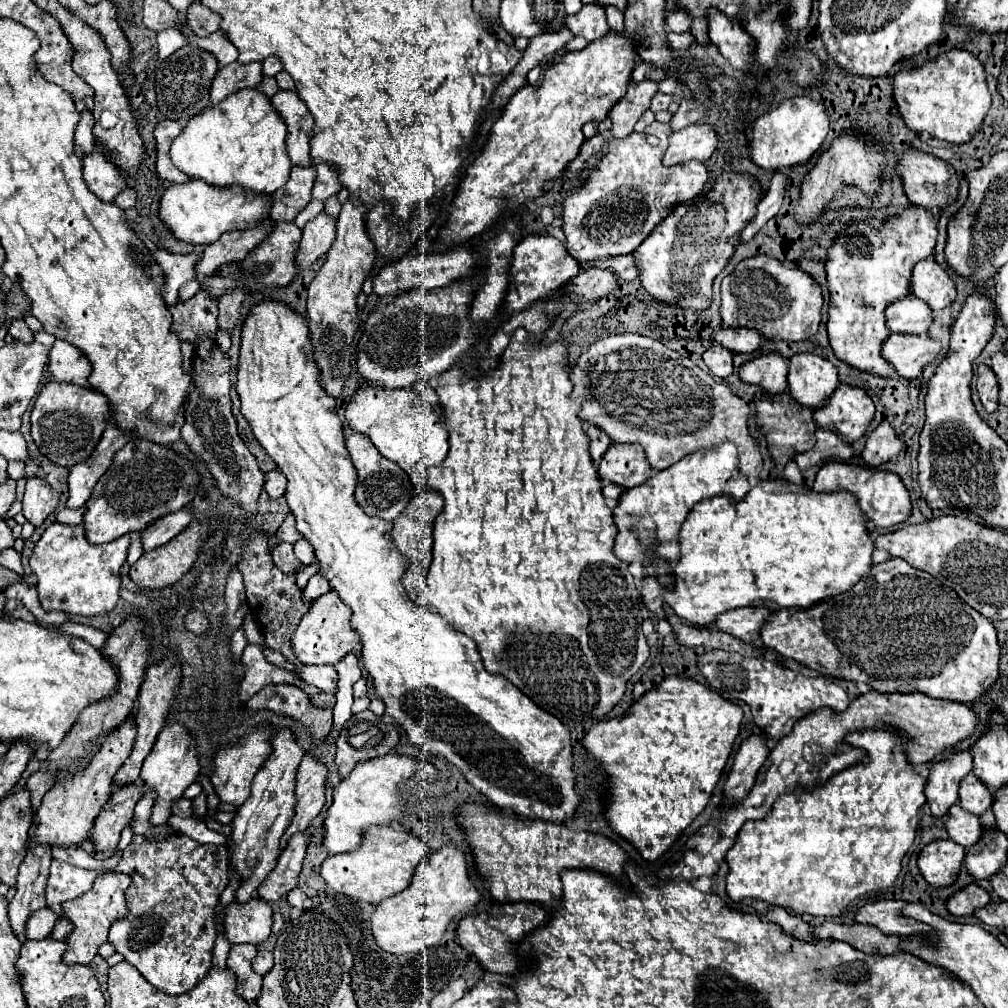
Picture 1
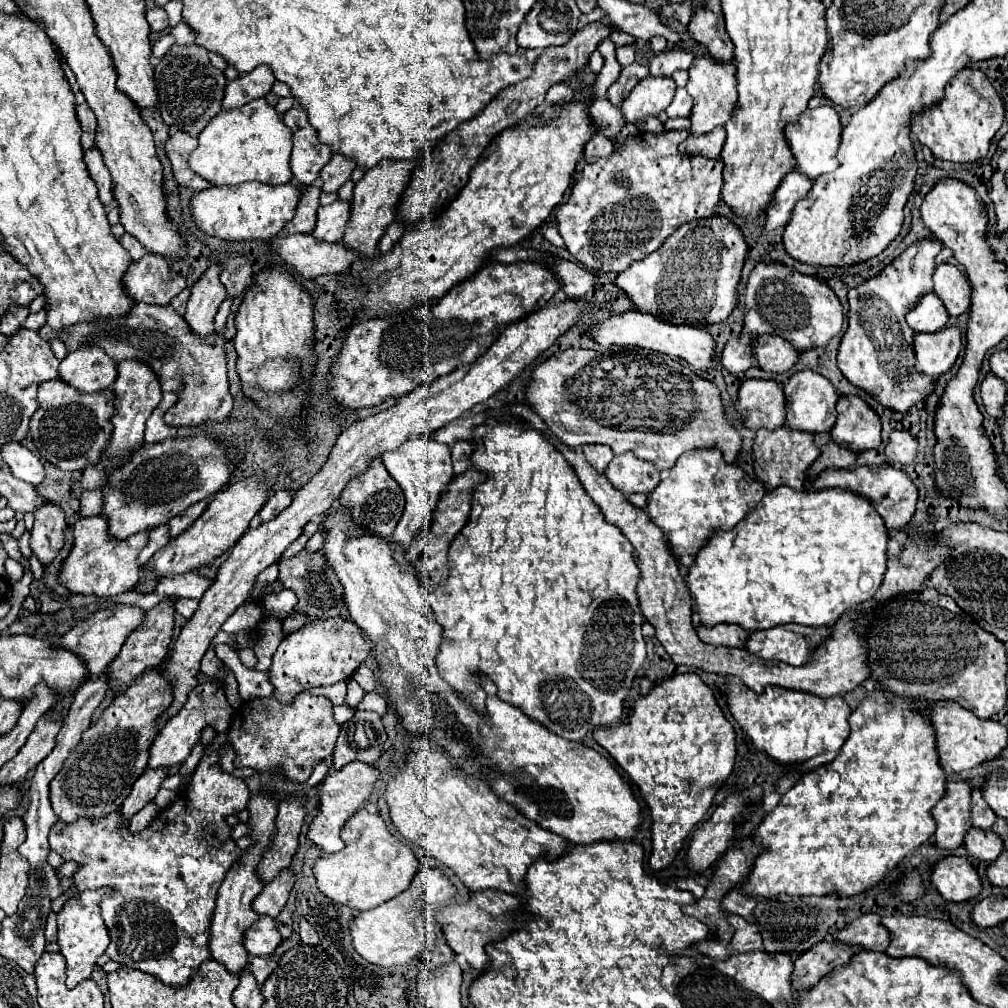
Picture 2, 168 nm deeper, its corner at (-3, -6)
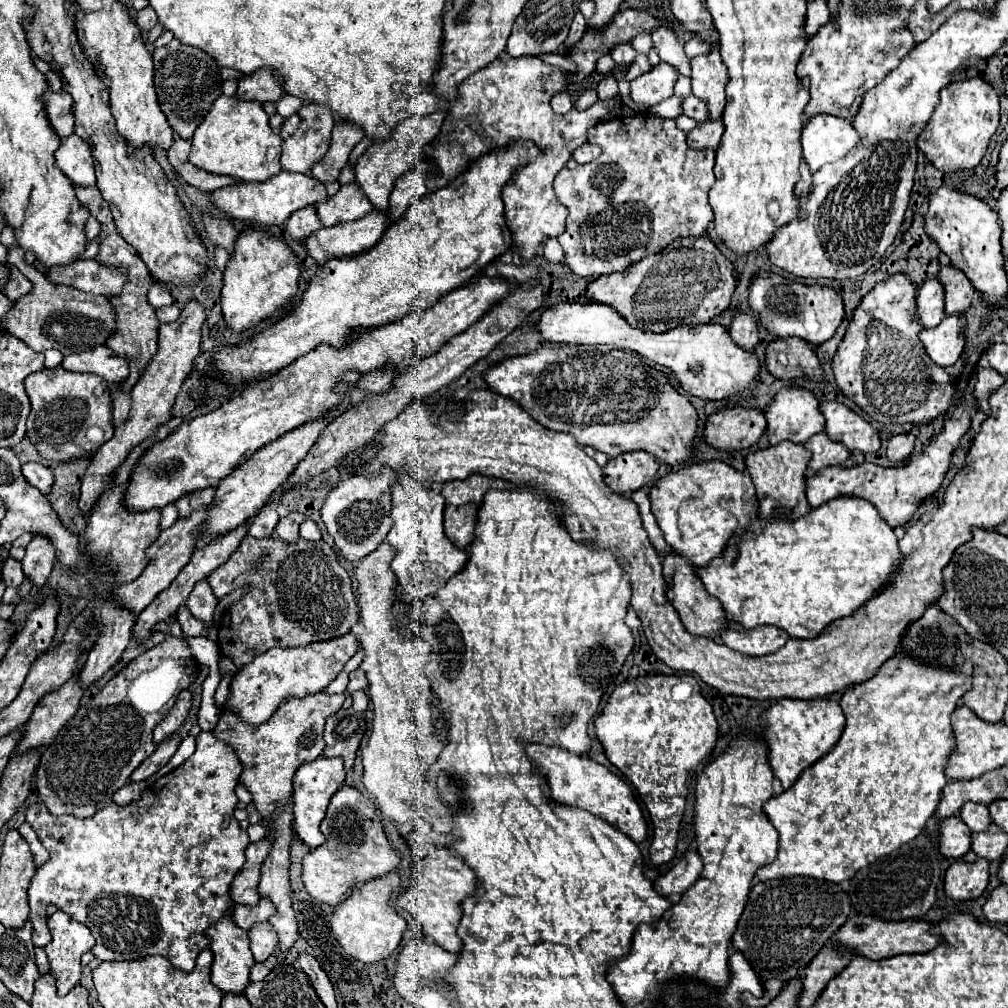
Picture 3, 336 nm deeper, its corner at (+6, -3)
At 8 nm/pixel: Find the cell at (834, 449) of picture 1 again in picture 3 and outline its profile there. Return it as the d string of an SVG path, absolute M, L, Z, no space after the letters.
M818 432L804 444L812 452L812 460L808 464L808 474L816 474L818 470L826 466L838 466L842 464L848 456L850 450L838 442L832 442L824 432Z

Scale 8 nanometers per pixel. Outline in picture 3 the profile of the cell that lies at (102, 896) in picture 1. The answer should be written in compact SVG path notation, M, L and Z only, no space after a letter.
M58 910L48 918L52 942L46 946L58 994L64 996L80 980L80 956L94 946L92 932L70 914Z

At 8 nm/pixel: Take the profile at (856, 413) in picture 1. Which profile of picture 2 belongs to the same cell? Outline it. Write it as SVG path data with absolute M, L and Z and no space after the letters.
M839 397L837 423L831 429L831 437L855 453L875 449L881 443L879 415L859 397Z

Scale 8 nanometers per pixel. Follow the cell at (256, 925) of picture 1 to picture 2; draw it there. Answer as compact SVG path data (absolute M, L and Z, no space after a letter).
M267 915L259 917L259 921L245 933L245 949L251 957L269 957L281 941L275 921Z

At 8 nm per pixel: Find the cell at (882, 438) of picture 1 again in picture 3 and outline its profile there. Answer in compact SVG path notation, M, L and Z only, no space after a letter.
M904 432L904 434L894 434L888 440L888 448L886 448L886 458L892 464L902 464L914 450L914 440L916 436L912 432Z

